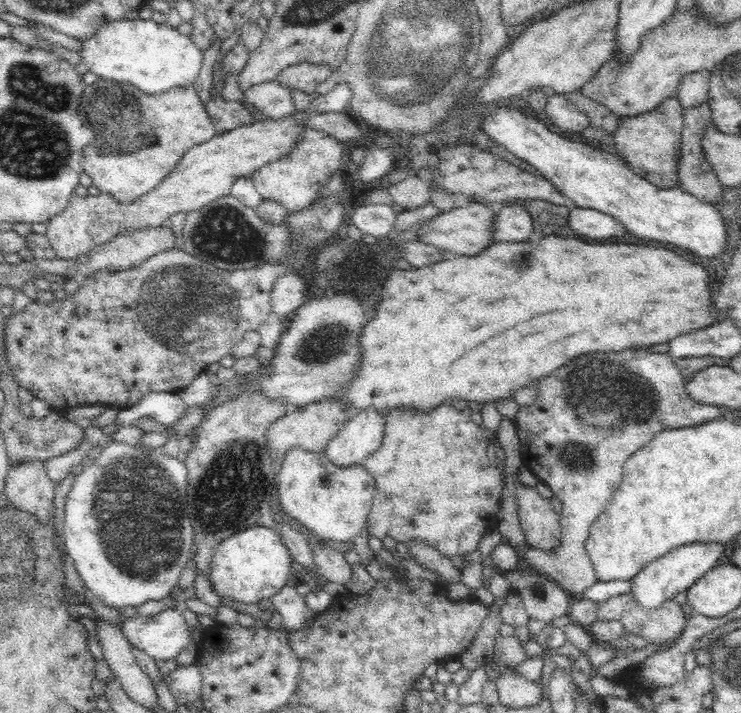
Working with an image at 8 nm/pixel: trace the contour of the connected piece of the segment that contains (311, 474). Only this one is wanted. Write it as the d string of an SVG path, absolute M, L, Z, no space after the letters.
M292 447L275 475L280 507L297 526L305 526L321 540L352 541L367 526L376 493L374 475L364 465L338 466L324 451Z

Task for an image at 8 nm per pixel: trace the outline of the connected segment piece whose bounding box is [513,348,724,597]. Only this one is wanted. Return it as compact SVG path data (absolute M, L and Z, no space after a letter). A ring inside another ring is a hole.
M630 348L610 352L608 362L600 362L602 372L584 374L562 366L542 377L533 384L538 388L536 402L520 406L513 419L523 468L547 484L563 507L560 546L550 553L527 546L521 551L521 562L548 575L571 597L580 596L597 581L584 544L594 520L620 487L625 462L664 430L724 418L720 407L695 402L688 395L686 381L668 353Z

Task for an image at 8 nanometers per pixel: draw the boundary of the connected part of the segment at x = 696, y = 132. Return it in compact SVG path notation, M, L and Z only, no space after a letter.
M707 102L700 103L698 106L685 109L683 111L684 122L681 132L682 146L680 164L678 164L678 182L684 191L706 203L712 204L722 200L722 184L714 176L711 166L705 162L704 150L701 147L702 133L711 123L711 110Z

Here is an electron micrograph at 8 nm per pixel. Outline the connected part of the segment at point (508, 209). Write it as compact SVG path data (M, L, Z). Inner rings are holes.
M514 204L514 206L504 206L496 214L494 220L494 242L496 241L524 241L532 234L532 216L528 214L526 206Z

